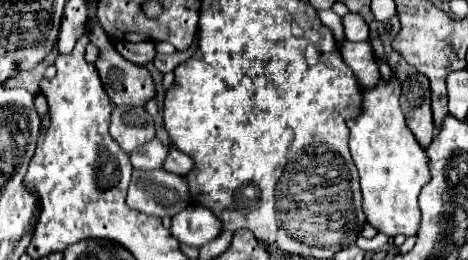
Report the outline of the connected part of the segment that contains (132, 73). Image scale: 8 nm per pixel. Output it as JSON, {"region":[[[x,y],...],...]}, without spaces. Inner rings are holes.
{"region":[[[96,16],[92,18],[92,44],[96,44],[100,48],[100,58],[96,60],[96,68],[102,76],[102,84],[104,90],[108,92],[108,98],[116,104],[116,106],[146,106],[154,96],[156,96],[156,84],[152,74],[148,72],[148,68],[144,66],[136,66],[119,54],[115,46],[107,34],[102,32],[102,28],[96,24]]]}

